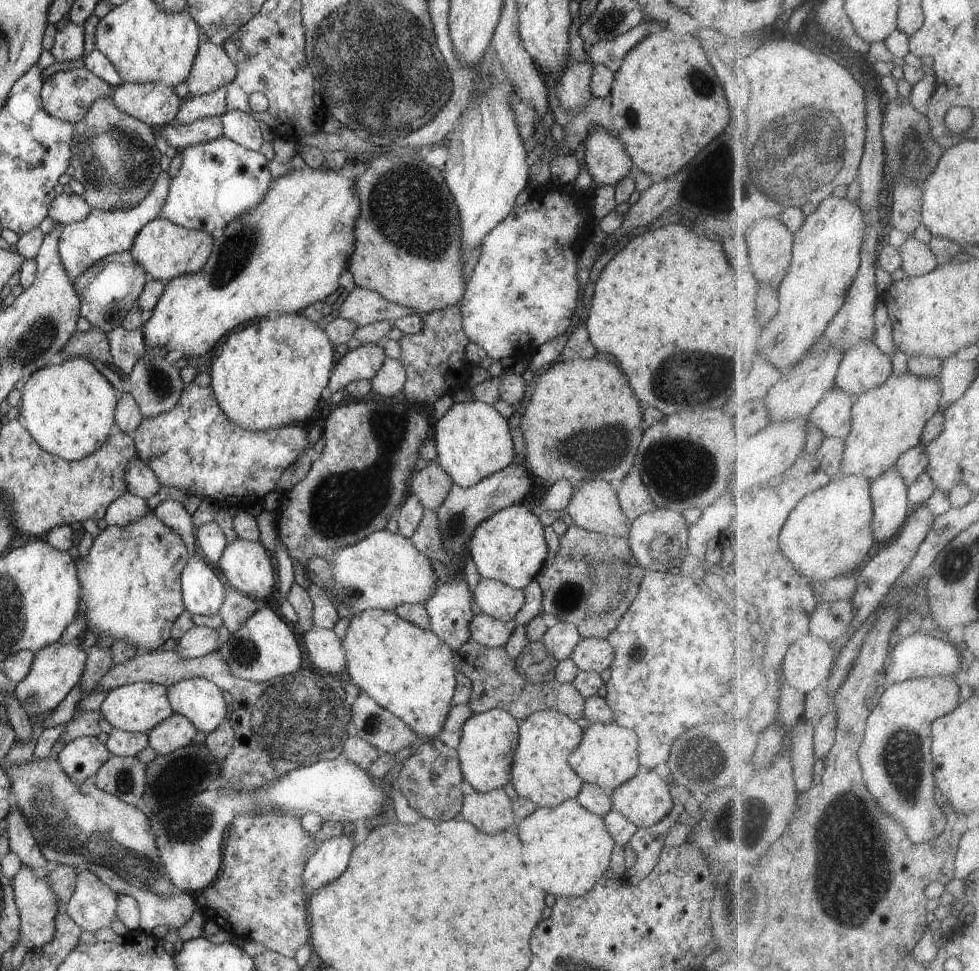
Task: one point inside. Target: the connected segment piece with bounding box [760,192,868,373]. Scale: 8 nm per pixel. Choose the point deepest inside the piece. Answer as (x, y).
(827, 260)

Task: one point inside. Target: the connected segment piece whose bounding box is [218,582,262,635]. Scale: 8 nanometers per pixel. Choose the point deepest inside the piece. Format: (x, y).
(237, 608)

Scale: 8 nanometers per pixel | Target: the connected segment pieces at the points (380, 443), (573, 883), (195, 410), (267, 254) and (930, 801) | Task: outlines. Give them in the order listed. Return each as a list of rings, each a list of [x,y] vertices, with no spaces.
[[[399,394],[380,398],[378,402],[362,400],[332,408],[323,427],[322,437],[326,439],[324,450],[314,458],[305,478],[291,490],[281,493],[275,514],[277,537],[288,549],[293,562],[298,562],[306,568],[308,560],[316,556],[332,561],[335,550],[356,544],[372,532],[384,530],[386,522],[395,518],[396,510],[408,493],[412,468],[420,460],[418,450],[432,431],[432,422],[428,420],[428,408],[410,403],[405,397],[404,406],[396,404],[400,400],[397,395]]]
[[[583,783],[576,799],[566,800],[556,807],[539,807],[518,824],[518,837],[526,846],[526,866],[532,871],[533,880],[542,884],[542,890],[555,897],[580,897],[590,892],[608,870],[615,846],[608,835],[603,817],[613,810],[611,795],[591,783]]]
[[[194,381],[185,384],[178,404],[166,412],[160,412],[156,416],[143,418],[140,426],[133,432],[137,458],[150,464],[152,472],[156,474],[162,486],[180,488],[189,495],[204,496],[215,504],[224,507],[237,507],[249,509],[254,504],[263,501],[266,494],[274,491],[280,476],[290,464],[294,464],[310,446],[308,432],[296,426],[280,426],[270,430],[244,430],[242,426],[234,424],[218,406],[214,390],[210,386],[204,388]]]
[[[306,165],[299,170],[290,170],[282,178],[273,179],[272,184],[270,184],[270,190],[264,194],[264,198],[262,198],[262,202],[258,206],[254,206],[252,210],[246,210],[244,214],[238,216],[236,220],[232,220],[226,228],[215,235],[212,254],[199,271],[180,275],[166,282],[166,288],[158,299],[158,304],[154,306],[154,310],[151,310],[152,316],[150,316],[144,326],[141,326],[146,346],[158,346],[158,348],[166,348],[168,351],[180,350],[180,352],[183,352],[184,357],[196,358],[196,356],[202,356],[202,354],[210,352],[222,338],[229,335],[240,324],[254,322],[256,318],[264,318],[266,315],[299,313],[307,306],[323,302],[329,294],[332,294],[340,287],[338,280],[348,270],[348,261],[356,246],[354,228],[359,215],[360,198],[356,194],[356,180],[354,178],[346,178],[344,174],[329,170],[326,166],[324,168],[309,168]]]
[[[952,676],[918,678],[900,683],[891,683],[882,698],[881,706],[878,706],[878,709],[872,714],[872,716],[870,716],[869,719],[866,741],[862,744],[861,749],[861,760],[864,767],[864,778],[866,780],[866,784],[868,784],[870,792],[876,796],[876,800],[880,802],[880,806],[882,806],[882,808],[886,808],[886,812],[888,812],[890,816],[894,816],[898,822],[902,822],[902,826],[906,826],[906,832],[908,832],[908,836],[910,836],[910,840],[912,840],[914,844],[938,842],[941,839],[942,834],[946,833],[947,827],[949,826],[949,817],[944,805],[941,805],[940,802],[938,802],[938,798],[936,798],[936,788],[939,787],[939,785],[937,780],[937,766],[933,752],[935,740],[933,725],[936,720],[955,712],[962,705],[962,702],[960,702],[960,700],[962,700],[962,698],[960,698],[960,688],[962,688],[962,686],[960,686],[960,682],[958,682],[957,678],[952,678]]]

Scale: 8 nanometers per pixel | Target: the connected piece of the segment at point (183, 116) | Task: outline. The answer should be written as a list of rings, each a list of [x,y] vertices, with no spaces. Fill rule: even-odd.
[[[220,88],[211,94],[194,96],[181,104],[175,121],[180,124],[192,124],[198,119],[220,117],[227,112],[226,88]]]

